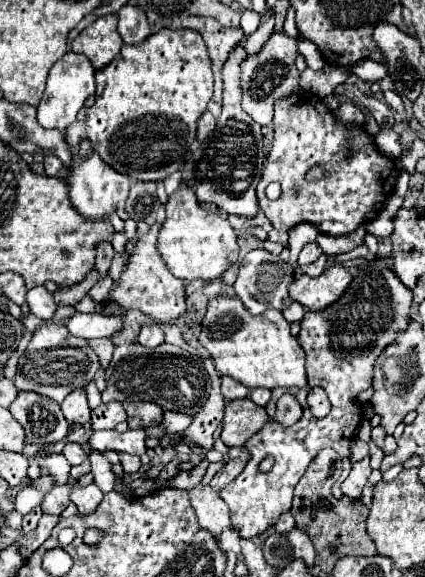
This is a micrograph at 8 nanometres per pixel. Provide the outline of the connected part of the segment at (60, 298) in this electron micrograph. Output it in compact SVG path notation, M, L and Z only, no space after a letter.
M93 269L81 283L71 285L69 289L57 289L57 291L53 293L55 303L57 303L57 305L71 305L71 307L75 307L75 305L87 295L87 291L95 285L97 279L99 279L99 273Z

